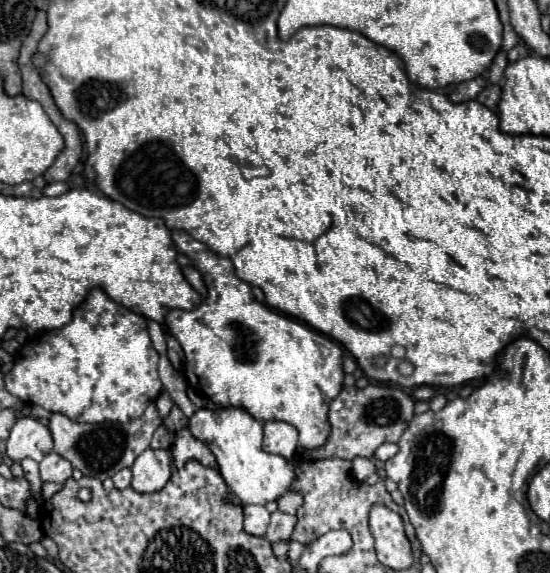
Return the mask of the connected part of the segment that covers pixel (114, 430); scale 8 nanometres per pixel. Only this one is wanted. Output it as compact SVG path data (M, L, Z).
M150 403L142 417L128 421L128 423L102 423L102 427L90 425L90 423L76 423L70 421L62 413L52 413L50 417L50 433L54 437L54 451L62 457L66 457L76 469L80 469L88 477L96 477L104 481L106 477L114 477L124 467L132 467L134 459L150 445L150 439L154 431L162 425L162 419L156 411L156 407Z

